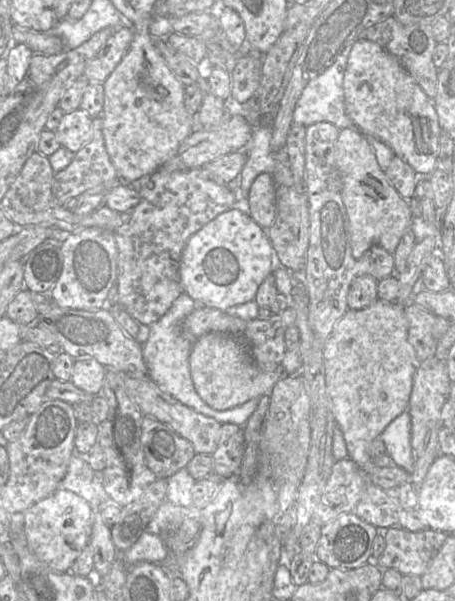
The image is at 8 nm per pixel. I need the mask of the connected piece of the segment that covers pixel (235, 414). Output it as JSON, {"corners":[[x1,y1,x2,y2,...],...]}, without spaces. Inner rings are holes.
{"corners":[[182,292,170,309,161,318,149,325,149,337,142,347,143,358,148,368,149,376,162,391,170,394,195,411,212,417,221,424,232,423,243,426,257,409,259,398,253,398,231,409,215,410,202,400,195,389,189,368,189,357,194,343,184,337,181,324,184,318,198,306,199,303,197,301,187,293]]}

